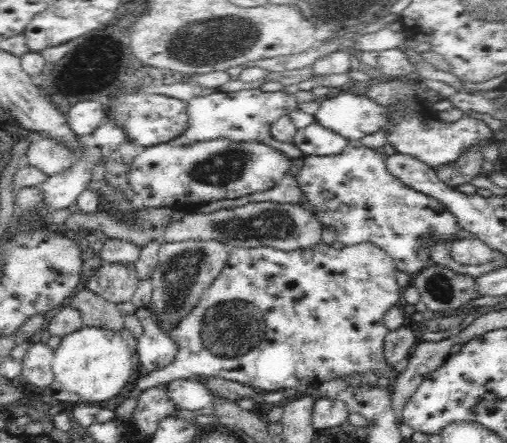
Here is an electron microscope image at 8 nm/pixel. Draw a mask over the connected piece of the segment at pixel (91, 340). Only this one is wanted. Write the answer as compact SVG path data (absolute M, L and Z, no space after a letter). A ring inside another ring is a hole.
M85 326L62 338L59 348L54 350L52 372L55 381L90 404L111 400L125 392L136 375L136 365L135 354L119 334L102 327Z

